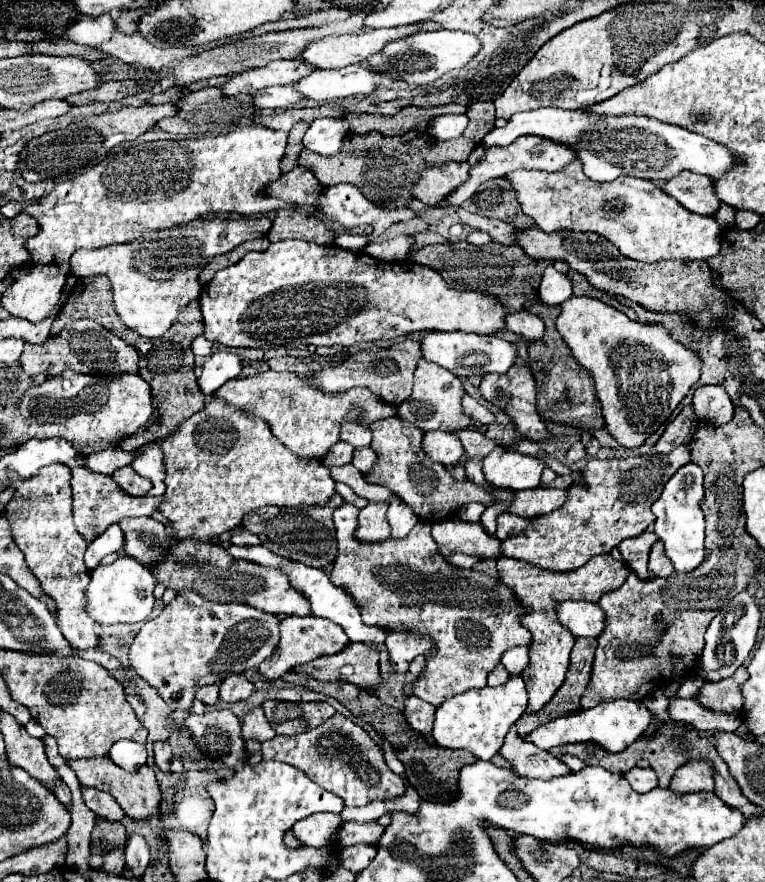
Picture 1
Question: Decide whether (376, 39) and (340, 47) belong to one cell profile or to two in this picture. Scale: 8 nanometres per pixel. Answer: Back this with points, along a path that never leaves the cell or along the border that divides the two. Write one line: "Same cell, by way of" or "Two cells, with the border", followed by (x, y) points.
Same cell, by way of (358, 48)

